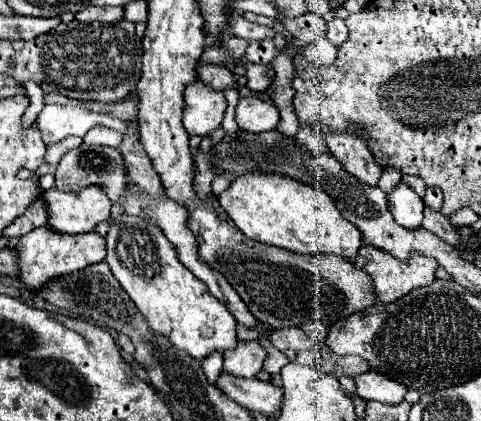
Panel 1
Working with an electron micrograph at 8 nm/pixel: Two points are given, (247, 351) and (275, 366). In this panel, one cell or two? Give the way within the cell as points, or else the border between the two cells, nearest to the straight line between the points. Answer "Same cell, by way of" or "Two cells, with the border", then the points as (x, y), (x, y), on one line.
Two cells, with the border (257, 341), (265, 353), (264, 364), (262, 368)

